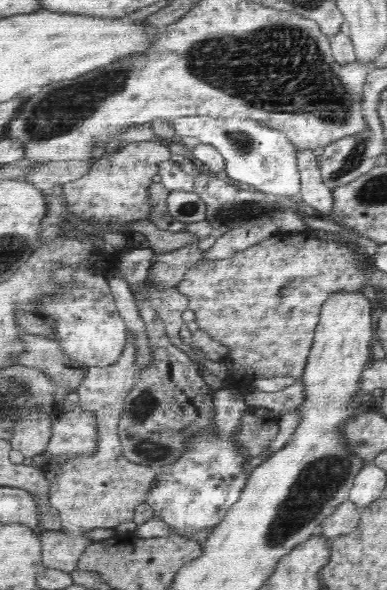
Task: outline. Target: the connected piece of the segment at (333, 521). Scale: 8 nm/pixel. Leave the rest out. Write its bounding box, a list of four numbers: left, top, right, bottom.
[320,499,360,541]

